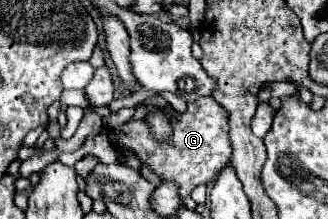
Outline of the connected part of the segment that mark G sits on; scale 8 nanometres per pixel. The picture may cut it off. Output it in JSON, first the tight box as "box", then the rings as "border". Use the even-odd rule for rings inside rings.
{"box":[108,99,232,197],"border":[[[212,99],[192,101],[184,113],[174,113],[170,117],[172,133],[168,139],[156,139],[150,125],[144,119],[130,119],[122,127],[110,129],[108,141],[112,147],[130,149],[136,159],[154,171],[162,181],[172,181],[178,185],[178,195],[186,197],[196,185],[208,185],[222,167],[230,161],[232,145],[228,141],[228,113]]]}

